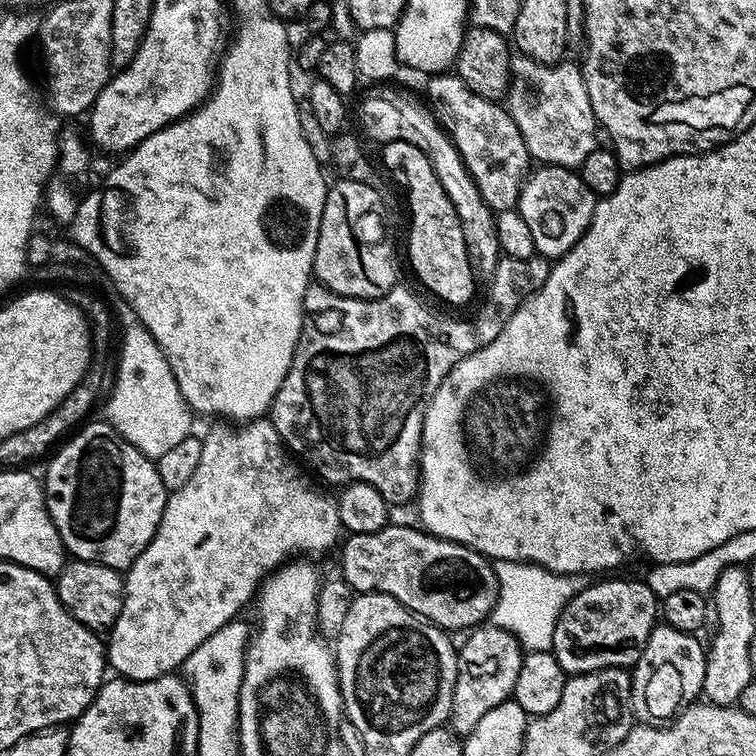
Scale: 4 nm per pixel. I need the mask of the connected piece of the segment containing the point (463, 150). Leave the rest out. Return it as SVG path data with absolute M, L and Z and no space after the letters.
M436 74L429 80L432 80L428 84L431 107L441 117L452 116L452 142L464 159L486 206L490 206L493 213L513 211L519 205L520 191L530 175L530 157L526 142L522 142L522 134L518 126L514 126L514 118L510 118L507 107L474 94L474 90L455 74Z

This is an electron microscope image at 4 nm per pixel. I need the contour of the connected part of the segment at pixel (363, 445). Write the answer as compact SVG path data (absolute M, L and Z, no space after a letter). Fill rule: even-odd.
M539 254L530 258L510 258L501 255L496 269L493 270L487 281L487 284L489 283L488 301L481 306L480 313L473 320L460 321L455 320L452 316L439 316L438 313L431 312L426 305L420 304L419 298L410 289L403 288L403 286L391 288L389 292L376 300L355 300L349 296L339 296L337 292L330 291L319 282L309 283L304 295L305 314L300 331L300 341L296 343L290 370L282 382L278 394L272 400L270 409L270 419L278 430L285 448L293 457L303 461L309 469L312 467L321 476L321 478L319 477L321 481L329 480L330 483L336 484L335 486L366 482L370 486L374 486L374 490L378 490L378 494L382 494L382 498L386 498L389 505L404 504L408 499L409 503L417 495L420 486L420 439L428 399L434 394L434 390L438 390L438 386L442 386L442 378L446 378L446 374L450 374L450 370L454 370L454 366L458 366L458 362L462 362L462 358L474 354L482 346L486 346L490 342L494 342L494 338L498 338L498 334L504 329L508 319L520 309L521 304L544 285L546 278L552 272L552 266L553 261L549 260L547 256Z

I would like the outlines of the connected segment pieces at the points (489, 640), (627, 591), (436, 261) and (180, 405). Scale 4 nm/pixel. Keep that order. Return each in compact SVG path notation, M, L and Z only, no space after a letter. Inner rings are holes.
M477 626L471 629L464 638L464 645L462 643L459 645L456 654L456 685L450 713L450 727L461 738L469 736L474 726L478 726L478 721L488 711L494 710L494 706L513 699L512 691L518 682L518 670L522 670L522 662L526 655L525 649L520 647L514 634L495 626Z
M604 578L601 584L589 583L584 587L575 598L566 605L562 610L562 614L558 618L558 626L554 626L554 642L550 649L552 655L558 658L558 662L562 666L565 674L579 674L582 672L597 672L603 668L622 668L625 670L631 669L636 663L637 658L642 654L642 650L646 646L646 642L650 638L653 628L658 623L658 597L651 592L647 583L643 579L640 580L608 580L612 578Z
M395 140L383 145L380 160L384 163L383 171L400 183L404 196L408 199L408 212L412 215L412 225L408 228L408 260L416 271L416 276L437 296L448 304L468 304L476 292L478 278L472 273L470 258L466 254L466 238L462 238L462 222L458 222L458 210L454 210L454 202L450 202L450 194L442 190L442 182L438 182L438 174L434 174L434 166L430 158L418 146L405 140Z
M132 322L124 332L116 381L113 384L111 381L107 396L107 423L112 425L116 435L133 444L153 462L166 454L166 450L171 450L177 442L182 442L182 438L193 435L194 413L188 407L186 398L182 398L182 390L178 390L170 362L166 362L156 339L139 322Z

